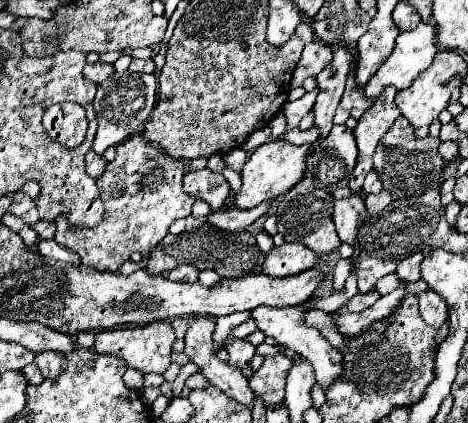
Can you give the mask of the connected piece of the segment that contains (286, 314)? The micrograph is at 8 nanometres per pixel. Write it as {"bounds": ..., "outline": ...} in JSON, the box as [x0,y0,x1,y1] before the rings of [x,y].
{"bounds":[251,306,343,390],"outline":[[[259,306],[251,312],[251,318],[257,322],[259,330],[265,332],[265,336],[275,338],[277,344],[283,344],[295,352],[299,352],[307,362],[311,362],[311,366],[315,368],[315,378],[317,384],[327,390],[335,380],[339,380],[343,376],[343,354],[339,350],[335,350],[329,342],[325,342],[325,338],[319,334],[317,328],[305,328],[303,324],[303,314],[307,308],[303,306],[295,306],[295,308],[267,308],[267,306]]]}

